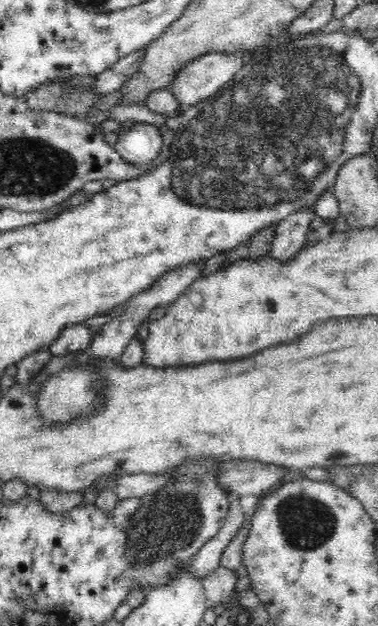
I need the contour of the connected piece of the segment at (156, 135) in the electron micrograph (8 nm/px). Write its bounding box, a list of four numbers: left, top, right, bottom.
[116,122,163,165]

